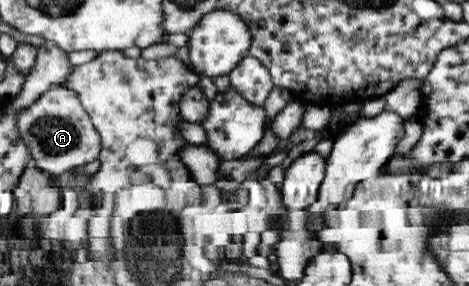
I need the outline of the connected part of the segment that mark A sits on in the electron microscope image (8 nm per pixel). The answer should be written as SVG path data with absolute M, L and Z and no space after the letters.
M61 85L52 87L33 106L19 113L18 125L22 139L31 148L33 164L54 178L71 172L75 167L97 161L102 154L102 137L74 89Z

